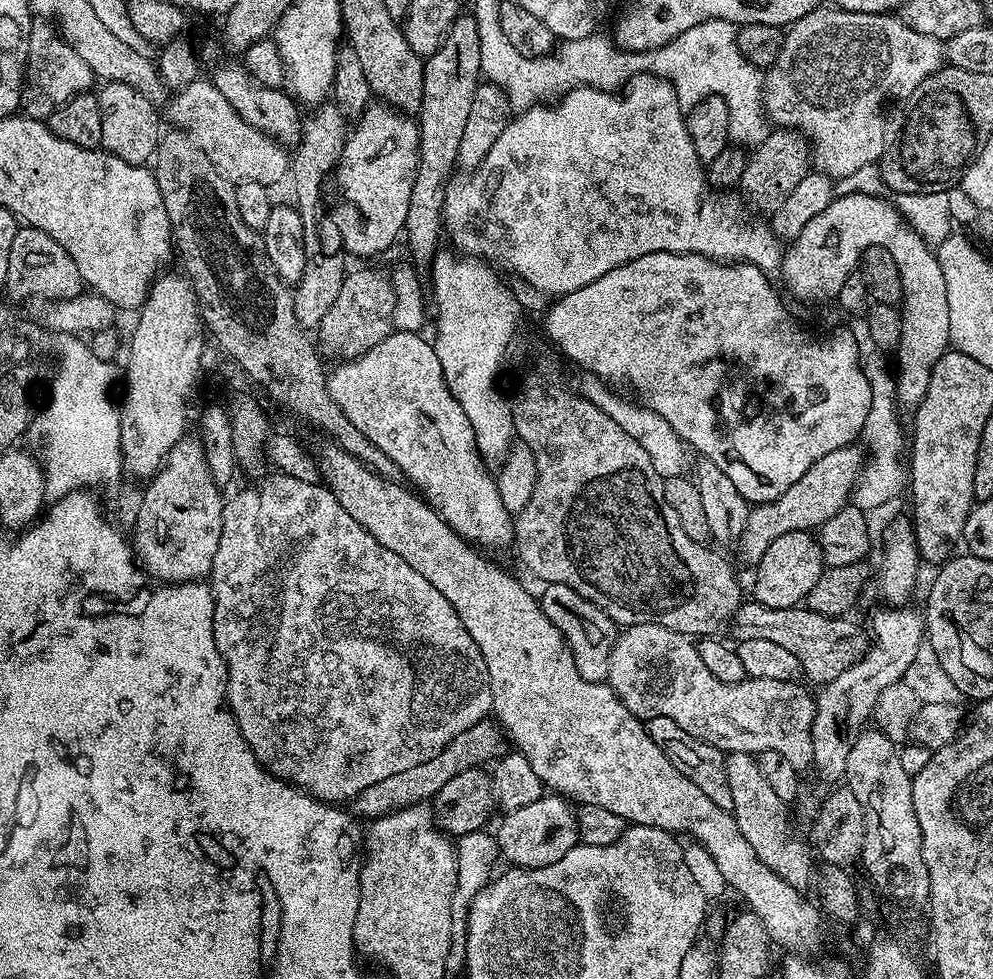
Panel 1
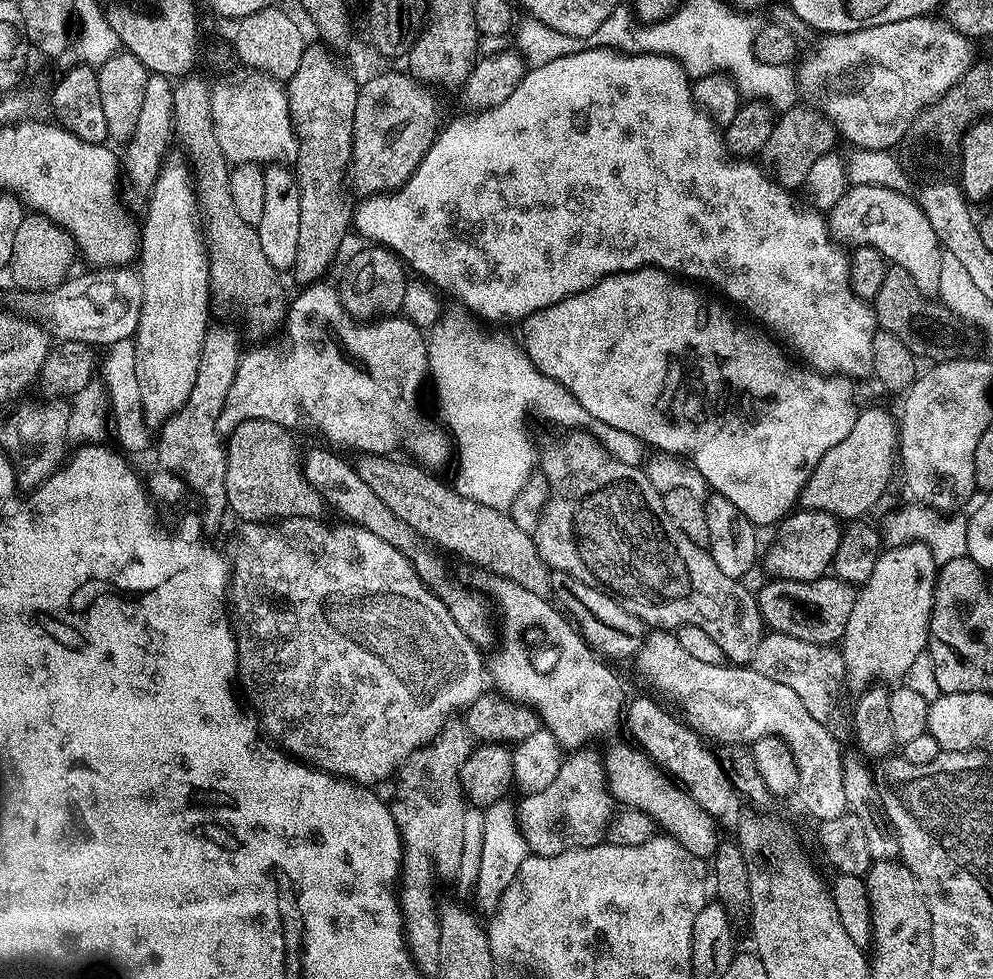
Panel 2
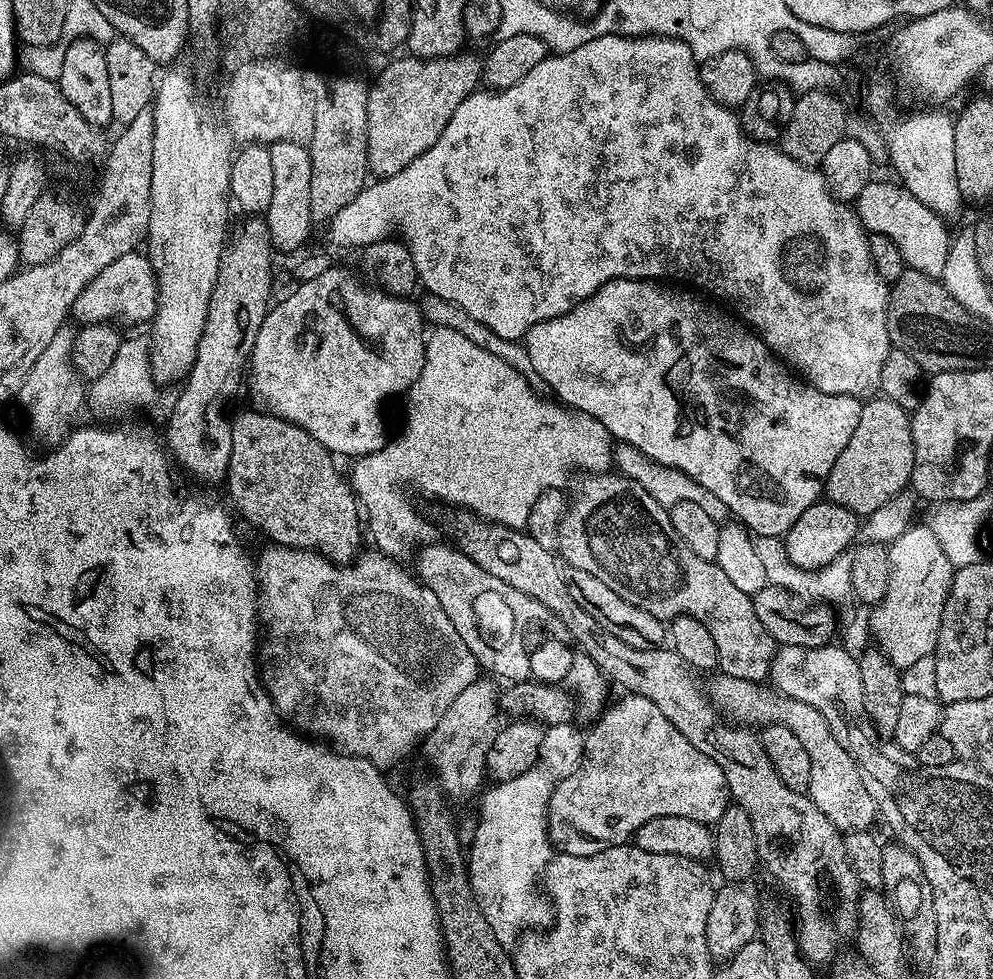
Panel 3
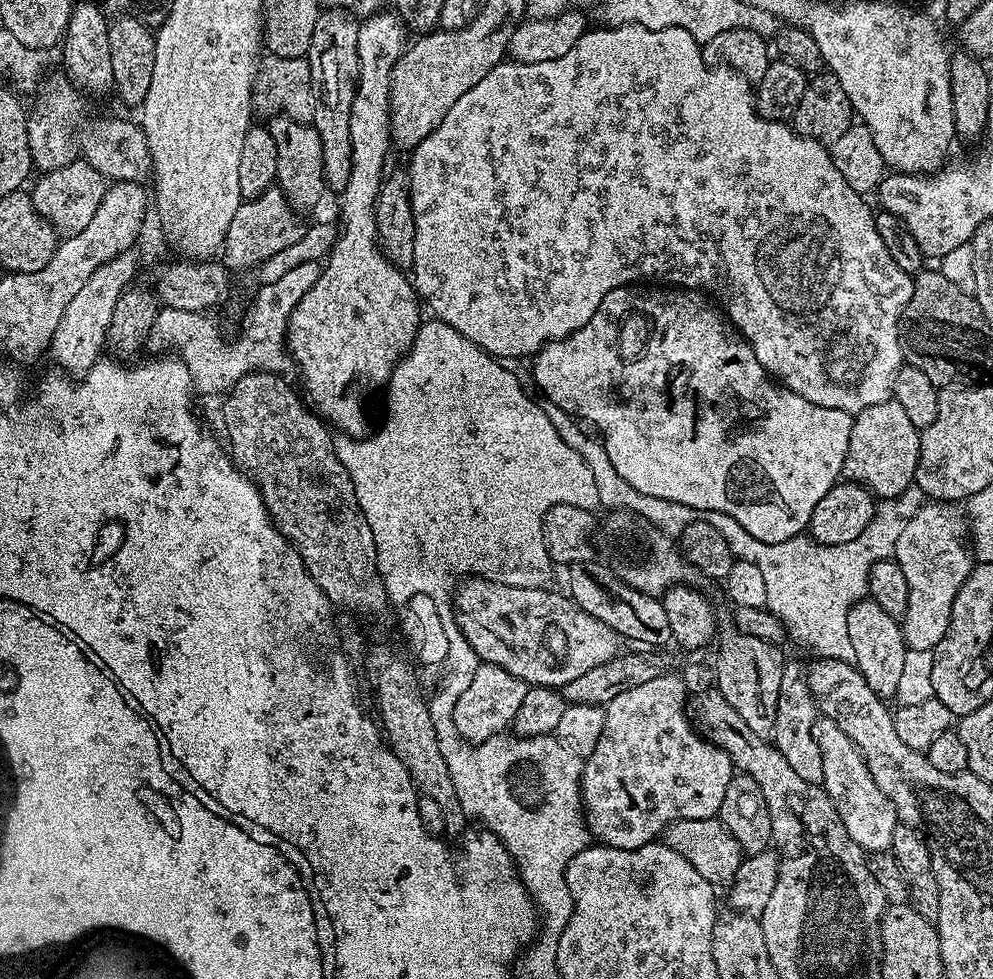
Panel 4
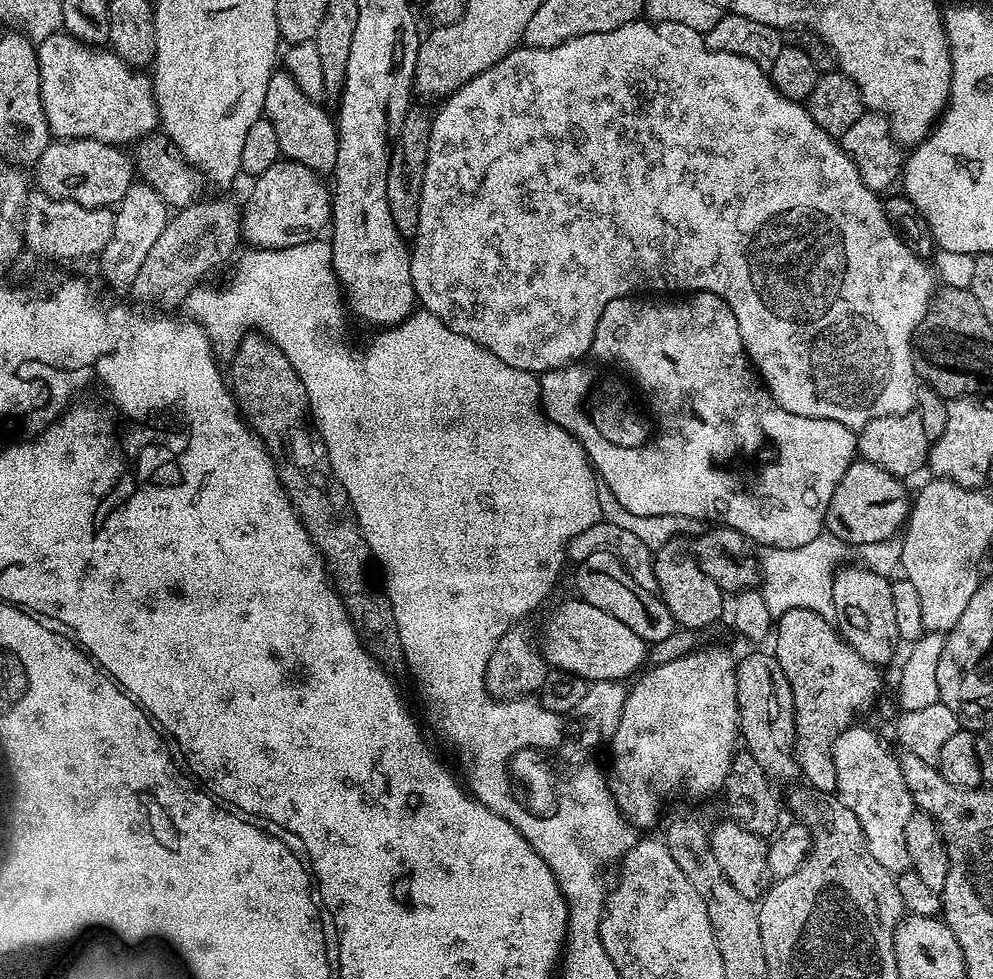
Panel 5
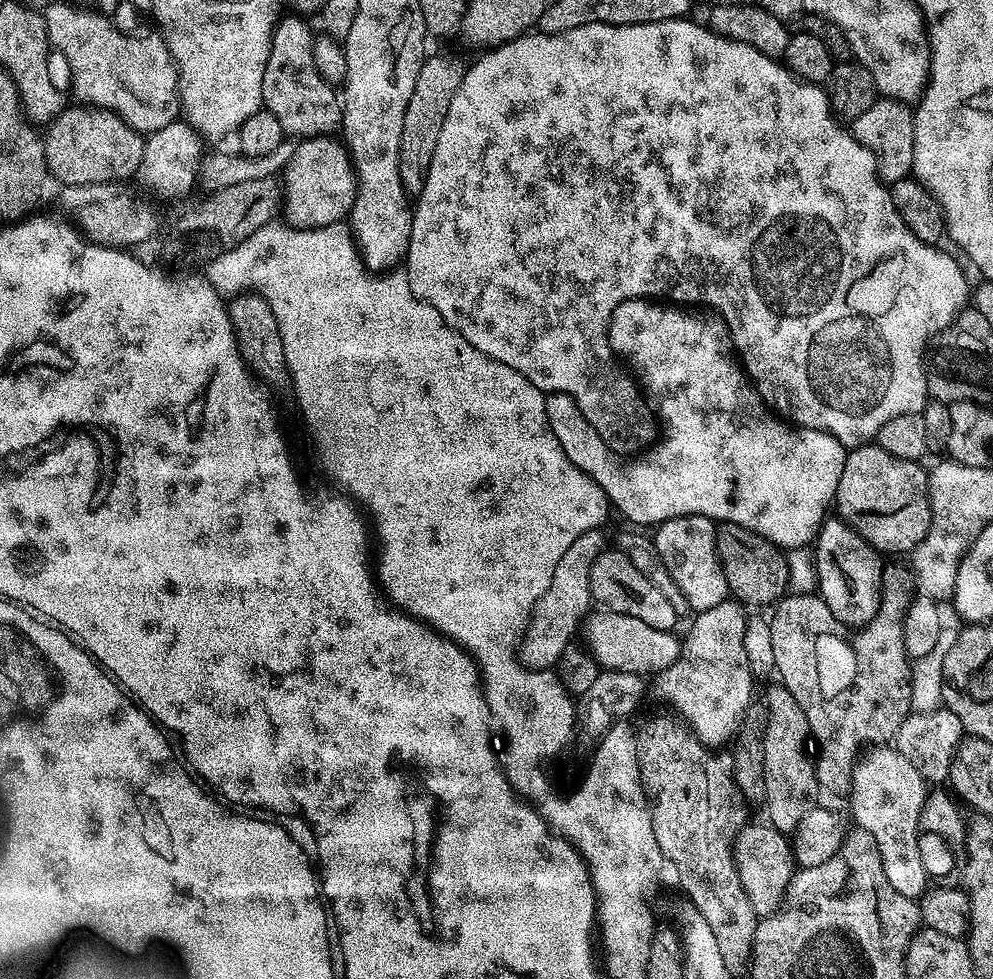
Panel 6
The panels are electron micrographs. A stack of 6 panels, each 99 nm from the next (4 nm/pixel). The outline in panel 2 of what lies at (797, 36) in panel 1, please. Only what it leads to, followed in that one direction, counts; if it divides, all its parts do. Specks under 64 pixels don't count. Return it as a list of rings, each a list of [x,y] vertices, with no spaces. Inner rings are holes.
[[[931,15],[906,18],[902,22],[886,22],[853,32],[830,32],[799,57],[795,65],[796,86],[805,105],[811,106],[836,127],[837,133],[852,143],[853,149],[869,148],[871,151],[895,149],[895,144],[907,137],[912,121],[950,86],[964,77],[973,67],[969,37],[956,32],[943,19],[931,20]]]

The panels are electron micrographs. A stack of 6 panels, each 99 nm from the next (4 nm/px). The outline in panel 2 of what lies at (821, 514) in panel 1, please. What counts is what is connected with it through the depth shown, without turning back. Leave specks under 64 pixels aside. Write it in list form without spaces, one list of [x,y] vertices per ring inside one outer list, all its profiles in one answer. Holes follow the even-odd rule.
[[[868,408],[856,417],[856,425],[838,446],[822,454],[822,462],[814,466],[798,501],[801,509],[818,510],[851,522],[864,517],[875,509],[878,498],[888,491],[892,480],[892,467],[898,464],[898,422],[880,408]]]

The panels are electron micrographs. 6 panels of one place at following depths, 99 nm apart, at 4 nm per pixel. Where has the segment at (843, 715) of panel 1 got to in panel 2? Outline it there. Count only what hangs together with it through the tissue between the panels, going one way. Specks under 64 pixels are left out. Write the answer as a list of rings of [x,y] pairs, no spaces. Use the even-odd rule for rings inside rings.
[[[926,543],[881,551],[878,562],[874,562],[874,574],[856,593],[854,611],[850,614],[850,622],[846,622],[842,637],[844,675],[849,689],[868,690],[877,682],[899,681],[906,676],[914,660],[926,652],[937,571],[933,549]]]

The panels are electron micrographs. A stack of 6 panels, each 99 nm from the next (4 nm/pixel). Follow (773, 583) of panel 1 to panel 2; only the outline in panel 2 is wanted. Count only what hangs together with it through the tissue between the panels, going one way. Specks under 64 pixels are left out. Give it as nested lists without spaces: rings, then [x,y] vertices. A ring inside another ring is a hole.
[[[793,510],[780,521],[776,537],[762,556],[762,566],[769,577],[778,580],[816,580],[831,569],[838,550],[842,524],[837,517],[818,510]]]

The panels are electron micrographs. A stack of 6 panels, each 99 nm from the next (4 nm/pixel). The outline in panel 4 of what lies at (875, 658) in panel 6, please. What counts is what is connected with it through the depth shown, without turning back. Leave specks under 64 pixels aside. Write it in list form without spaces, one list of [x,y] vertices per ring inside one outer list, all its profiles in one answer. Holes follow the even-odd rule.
[[[785,663],[782,670],[782,686],[778,690],[778,710],[774,714],[774,730],[770,740],[776,745],[782,758],[786,758],[787,764],[802,777],[802,782],[823,785],[822,752],[818,750],[818,742],[814,738],[817,719],[818,705],[808,685],[805,665]]]

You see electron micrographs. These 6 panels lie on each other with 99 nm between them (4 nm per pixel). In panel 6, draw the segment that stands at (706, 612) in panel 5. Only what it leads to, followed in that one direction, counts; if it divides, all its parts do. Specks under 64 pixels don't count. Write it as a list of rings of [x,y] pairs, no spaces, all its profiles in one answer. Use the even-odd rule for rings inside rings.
[[[686,514],[664,520],[654,528],[658,554],[693,613],[710,610],[710,606],[718,606],[730,596],[726,574],[722,574],[720,559],[716,554],[717,527],[717,521],[702,514]]]

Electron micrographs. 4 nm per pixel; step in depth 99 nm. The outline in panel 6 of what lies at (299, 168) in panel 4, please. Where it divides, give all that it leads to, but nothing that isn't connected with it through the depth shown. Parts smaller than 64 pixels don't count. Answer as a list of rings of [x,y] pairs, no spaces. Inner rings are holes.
[[[296,14],[285,15],[272,31],[272,49],[262,78],[263,107],[272,112],[274,118],[278,118],[285,137],[332,136],[339,133],[342,128],[342,100],[337,89],[333,85],[327,84],[316,69],[316,59],[312,53],[314,32],[308,29],[308,24],[304,20],[307,19]]]

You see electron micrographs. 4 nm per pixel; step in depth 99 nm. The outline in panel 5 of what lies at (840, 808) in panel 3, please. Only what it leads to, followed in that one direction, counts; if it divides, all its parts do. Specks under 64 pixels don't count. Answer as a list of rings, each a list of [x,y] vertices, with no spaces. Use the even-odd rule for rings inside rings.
[[[853,726],[838,734],[832,757],[836,775],[835,795],[847,808],[854,810],[854,818],[858,818],[868,839],[870,854],[874,854],[878,866],[893,874],[909,871],[912,859],[906,850],[904,835],[914,805],[897,753],[892,753],[870,729]]]

